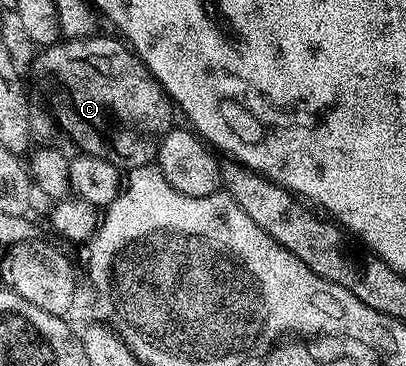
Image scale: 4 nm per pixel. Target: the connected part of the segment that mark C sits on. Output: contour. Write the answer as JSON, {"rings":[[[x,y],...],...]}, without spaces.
{"rings":[[[94,34],[87,37],[86,40],[66,40],[62,39],[60,42],[52,44],[50,48],[40,49],[36,54],[37,57],[33,60],[33,65],[30,66],[29,72],[33,75],[33,84],[31,80],[31,88],[38,92],[39,95],[45,99],[45,104],[49,107],[51,115],[57,119],[57,124],[78,144],[80,151],[86,156],[94,156],[95,158],[103,158],[107,162],[111,162],[114,166],[122,170],[131,168],[138,168],[144,164],[154,163],[157,159],[157,151],[163,142],[163,138],[175,126],[175,105],[163,89],[161,84],[156,80],[147,70],[147,66],[134,54],[132,48],[128,44],[122,42],[120,39],[114,38],[112,40],[109,36],[101,36],[102,34]]]}

